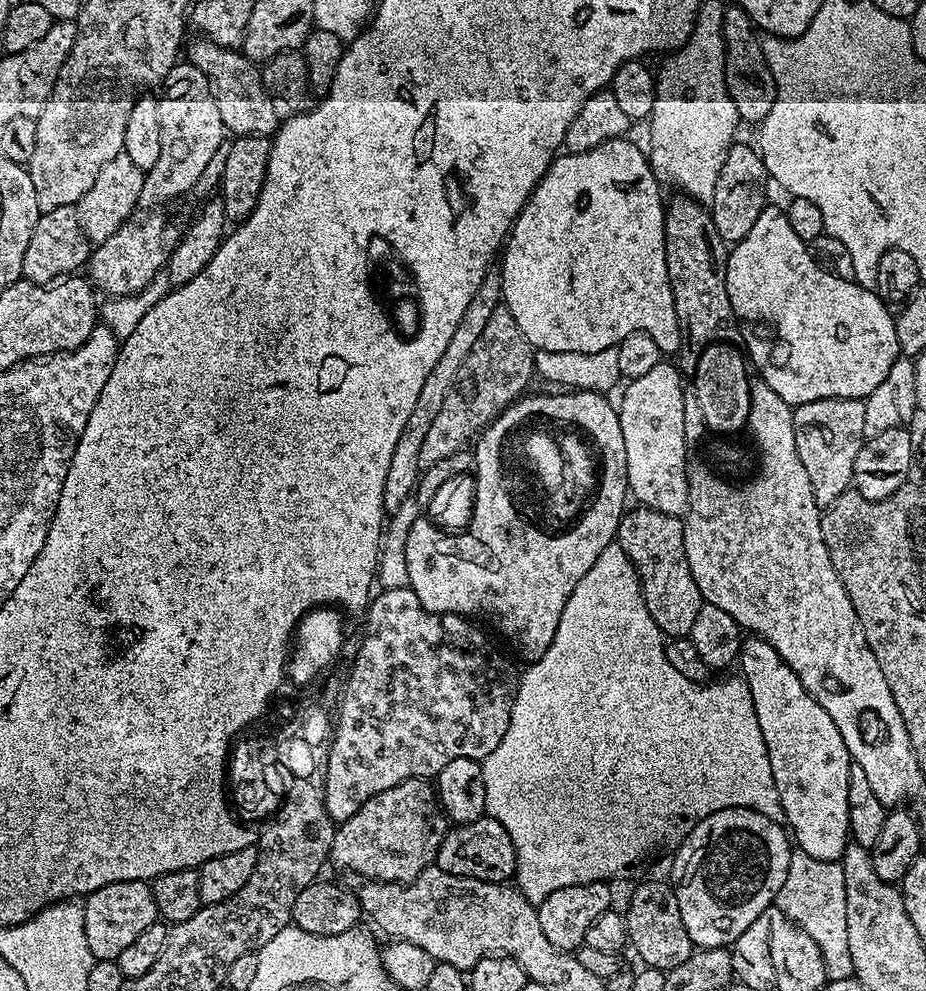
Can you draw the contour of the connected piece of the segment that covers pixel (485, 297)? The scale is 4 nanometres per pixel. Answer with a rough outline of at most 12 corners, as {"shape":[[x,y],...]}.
{"shape":[[492,270],[434,362],[390,454],[385,513],[413,499],[418,454],[490,314],[501,307]]}

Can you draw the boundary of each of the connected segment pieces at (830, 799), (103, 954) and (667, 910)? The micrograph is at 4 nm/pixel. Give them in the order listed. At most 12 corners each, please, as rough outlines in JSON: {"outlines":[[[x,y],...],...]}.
{"outlines":[[[764,640],[739,675],[784,820],[813,858],[850,843],[853,762],[834,718]],[[114,882],[83,901],[93,961],[114,960],[157,923],[151,883]],[[671,883],[638,885],[623,917],[641,965],[667,974],[694,945]]]}

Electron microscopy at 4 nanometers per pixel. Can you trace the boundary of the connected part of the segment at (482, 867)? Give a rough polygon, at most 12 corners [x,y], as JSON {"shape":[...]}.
{"shape":[[485,814],[449,827],[435,867],[491,884],[516,874],[514,842]]}

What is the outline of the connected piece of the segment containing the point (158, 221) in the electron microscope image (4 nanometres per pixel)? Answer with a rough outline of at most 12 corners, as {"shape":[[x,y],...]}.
{"shape":[[166,217],[125,222],[86,272],[109,297],[146,287],[181,239]]}

